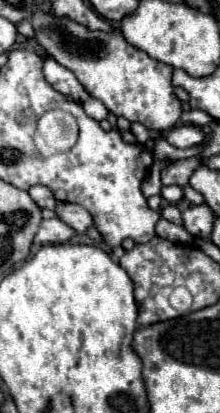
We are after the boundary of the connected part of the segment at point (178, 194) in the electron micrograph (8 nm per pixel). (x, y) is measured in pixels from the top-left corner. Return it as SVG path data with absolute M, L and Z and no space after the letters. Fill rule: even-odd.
M163 186L161 188L161 196L169 202L169 204L177 204L183 198L183 190L179 186Z

